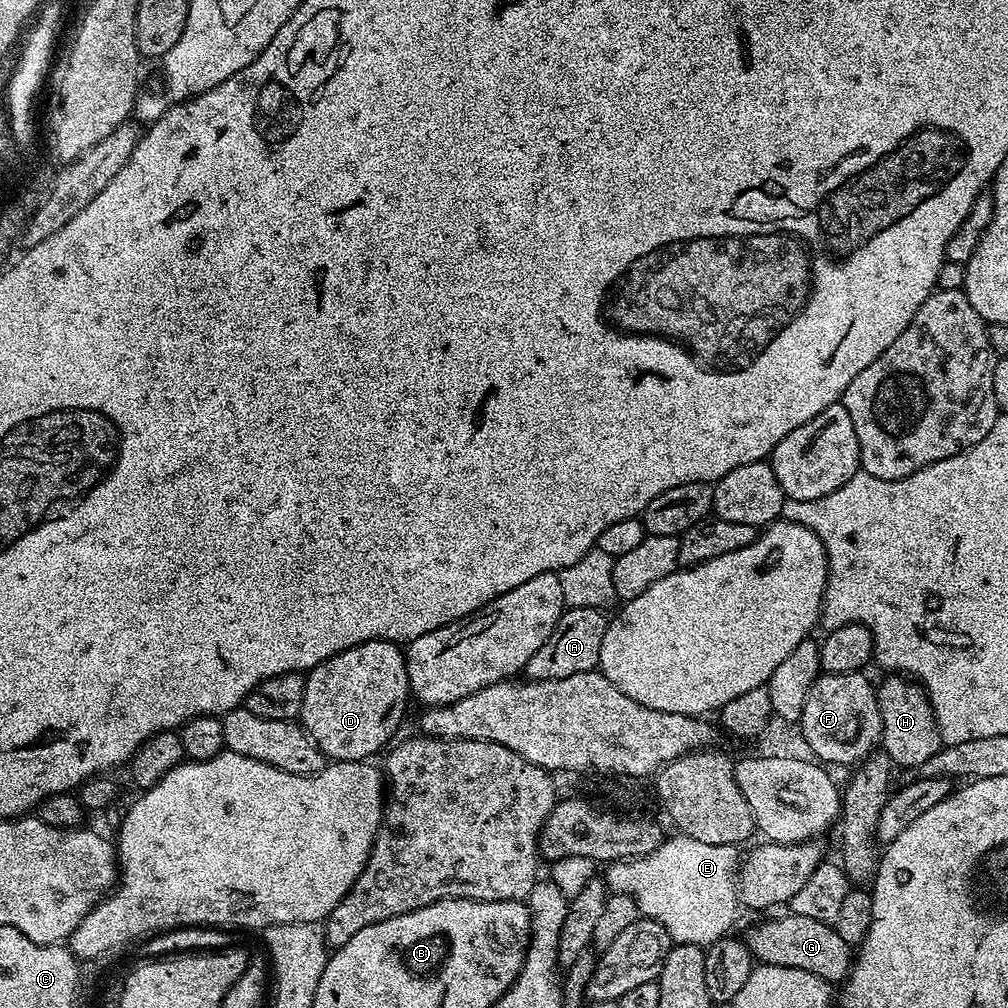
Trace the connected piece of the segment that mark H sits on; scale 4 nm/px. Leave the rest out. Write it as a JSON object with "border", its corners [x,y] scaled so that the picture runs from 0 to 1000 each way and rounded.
{"border":[[[896,669],[878,670],[877,676],[872,676],[869,684],[871,704],[875,712],[873,738],[875,744],[885,754],[890,763],[912,763],[919,752],[931,748],[935,740],[933,725],[927,712],[925,697],[921,695],[921,688],[908,674]]]}

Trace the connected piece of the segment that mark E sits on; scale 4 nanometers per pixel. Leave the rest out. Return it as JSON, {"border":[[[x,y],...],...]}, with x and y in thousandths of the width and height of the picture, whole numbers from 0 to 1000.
{"border":[[[669,827],[643,848],[604,856],[599,874],[606,886],[627,889],[636,908],[653,914],[668,936],[700,940],[721,928],[720,922],[734,904],[729,872],[731,845],[729,838],[707,839]]]}

